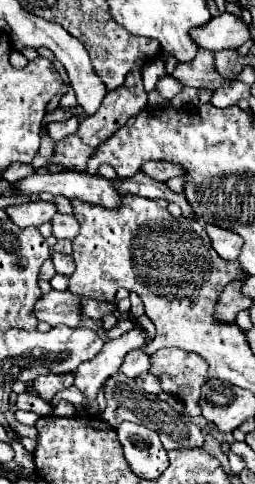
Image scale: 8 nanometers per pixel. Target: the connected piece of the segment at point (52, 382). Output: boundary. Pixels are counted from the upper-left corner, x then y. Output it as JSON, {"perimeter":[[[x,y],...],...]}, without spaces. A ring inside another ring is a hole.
{"perimeter":[[[47,374],[47,376],[37,376],[37,380],[33,382],[43,400],[51,400],[57,392],[69,388],[71,384],[73,384],[73,374],[61,374],[61,376]]]}

